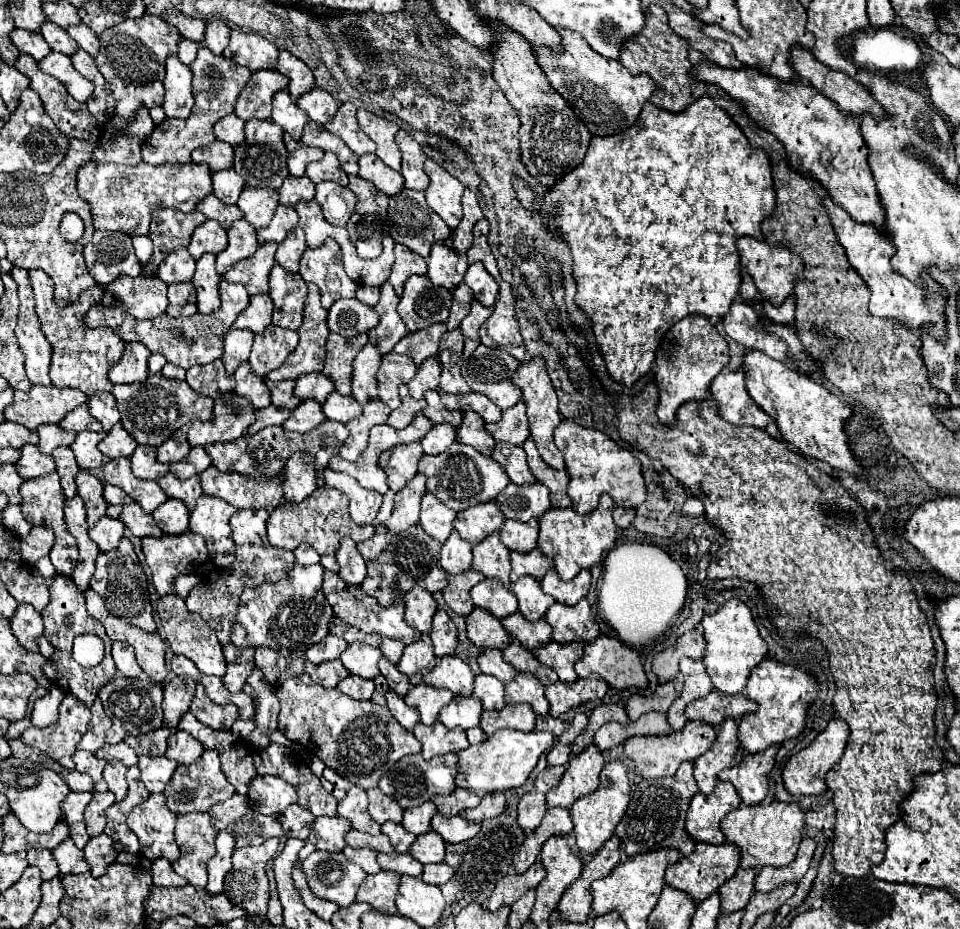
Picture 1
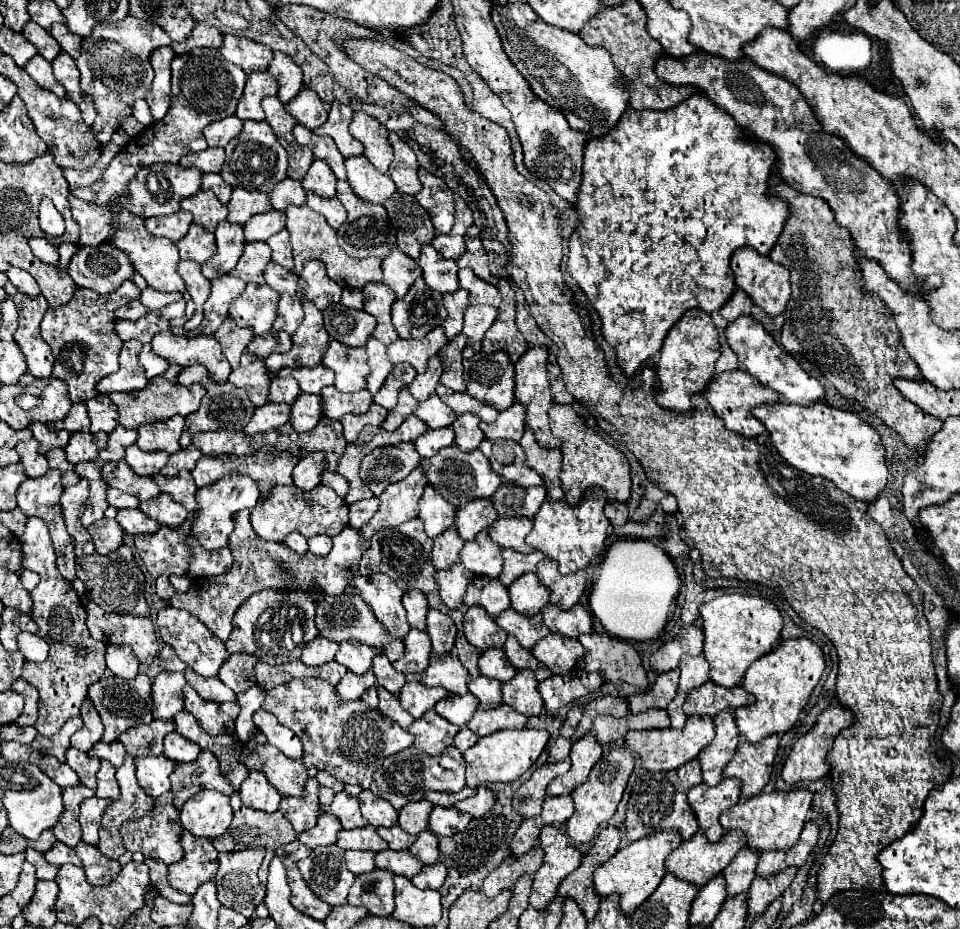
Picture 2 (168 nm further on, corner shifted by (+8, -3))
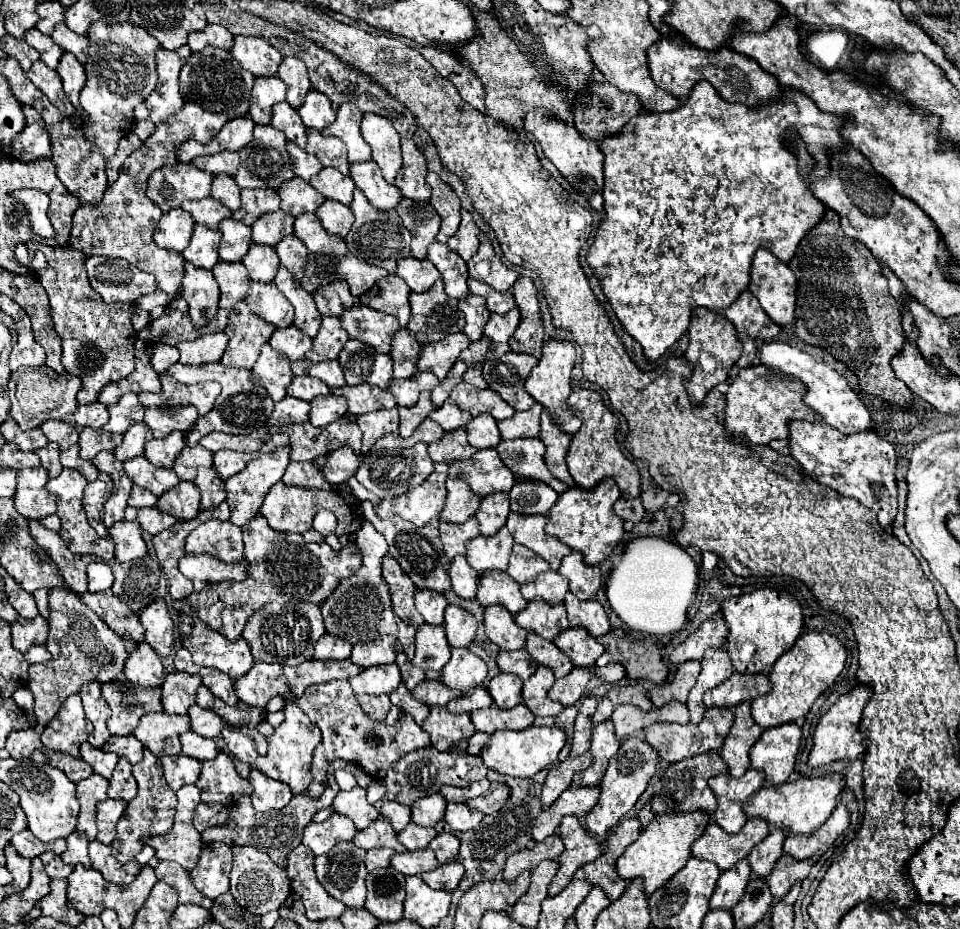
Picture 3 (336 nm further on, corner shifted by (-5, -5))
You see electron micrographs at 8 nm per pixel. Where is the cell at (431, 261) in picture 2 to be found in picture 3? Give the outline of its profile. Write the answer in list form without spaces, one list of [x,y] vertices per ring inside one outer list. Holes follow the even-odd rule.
[[[434,241],[428,247],[426,259],[430,259],[434,263],[434,267],[440,271],[442,281],[444,281],[444,291],[448,297],[452,297],[452,299],[468,297],[468,293],[470,293],[468,285],[466,285],[468,267],[460,255],[456,255],[452,249],[448,249],[448,245]]]

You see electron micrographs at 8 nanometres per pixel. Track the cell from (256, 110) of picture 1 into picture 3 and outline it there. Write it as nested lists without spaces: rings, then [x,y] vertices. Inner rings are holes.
[[[278,77],[256,79],[250,91],[250,109],[248,115],[256,125],[270,125],[272,105],[284,101],[286,85]]]

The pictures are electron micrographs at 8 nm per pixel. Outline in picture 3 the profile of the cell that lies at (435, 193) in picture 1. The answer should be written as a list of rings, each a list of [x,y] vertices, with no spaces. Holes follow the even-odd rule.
[[[428,171],[426,183],[432,187],[430,205],[438,211],[442,219],[436,241],[446,243],[448,237],[454,235],[454,231],[458,231],[458,225],[460,225],[460,199],[434,171]]]

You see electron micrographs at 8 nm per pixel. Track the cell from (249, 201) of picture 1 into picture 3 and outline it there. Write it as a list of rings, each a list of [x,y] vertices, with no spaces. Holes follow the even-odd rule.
[[[242,189],[242,207],[232,213],[234,219],[252,225],[262,213],[272,213],[280,209],[280,197],[274,189]]]

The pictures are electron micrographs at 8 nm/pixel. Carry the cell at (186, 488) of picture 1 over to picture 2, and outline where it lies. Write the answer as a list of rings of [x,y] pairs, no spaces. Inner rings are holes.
[[[181,471],[175,477],[153,475],[153,479],[159,485],[161,493],[169,493],[173,497],[173,501],[181,503],[189,513],[193,513],[197,509],[197,501],[195,501],[197,487],[195,487],[195,481],[189,471]]]

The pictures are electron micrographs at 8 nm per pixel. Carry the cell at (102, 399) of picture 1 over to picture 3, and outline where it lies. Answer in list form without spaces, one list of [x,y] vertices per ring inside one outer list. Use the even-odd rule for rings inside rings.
[[[126,393],[116,405],[108,407],[110,421],[104,425],[104,431],[126,433],[132,423],[144,419],[144,405],[138,401],[136,393]]]

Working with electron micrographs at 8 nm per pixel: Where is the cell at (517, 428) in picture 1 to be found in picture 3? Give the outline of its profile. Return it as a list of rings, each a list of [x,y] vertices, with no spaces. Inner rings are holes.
[[[534,403],[532,409],[514,413],[514,417],[498,421],[498,429],[502,439],[518,439],[518,437],[538,437],[540,433],[540,413],[542,405]]]

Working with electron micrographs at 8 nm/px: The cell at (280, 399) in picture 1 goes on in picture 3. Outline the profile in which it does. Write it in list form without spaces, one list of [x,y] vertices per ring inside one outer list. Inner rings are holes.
[[[294,377],[288,385],[288,395],[302,401],[312,401],[318,395],[330,395],[330,387],[314,377]]]

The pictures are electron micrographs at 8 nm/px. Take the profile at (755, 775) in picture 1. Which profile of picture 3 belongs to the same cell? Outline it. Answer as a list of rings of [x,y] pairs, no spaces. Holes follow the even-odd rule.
[[[796,723],[766,729],[750,751],[750,767],[762,769],[770,785],[784,783],[796,765],[802,729]]]

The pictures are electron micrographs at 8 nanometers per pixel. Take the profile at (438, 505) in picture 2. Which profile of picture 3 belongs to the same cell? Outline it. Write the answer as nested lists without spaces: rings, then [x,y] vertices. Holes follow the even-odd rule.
[[[450,477],[446,481],[446,489],[448,489],[448,497],[440,513],[440,519],[446,519],[450,523],[464,523],[478,511],[482,497],[474,495],[474,491],[468,487],[464,477],[456,477],[456,479]]]

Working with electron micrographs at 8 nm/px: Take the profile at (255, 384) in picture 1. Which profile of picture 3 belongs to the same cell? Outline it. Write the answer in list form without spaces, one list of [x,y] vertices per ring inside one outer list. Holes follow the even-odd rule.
[[[268,343],[262,347],[262,353],[252,373],[260,379],[260,383],[266,387],[268,395],[274,401],[282,401],[286,397],[286,387],[294,379],[294,373],[290,369],[290,361],[286,359],[286,355],[278,353]]]

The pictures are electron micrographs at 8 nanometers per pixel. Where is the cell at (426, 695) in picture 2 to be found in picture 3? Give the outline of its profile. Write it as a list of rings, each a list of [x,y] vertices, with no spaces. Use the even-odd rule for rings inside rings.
[[[426,679],[426,681],[422,681],[418,687],[414,687],[412,695],[414,695],[418,701],[426,703],[426,705],[446,705],[450,699],[460,697],[462,693],[460,693],[460,691],[454,691],[454,689],[450,689],[450,687],[446,687],[446,685],[444,685],[442,681],[438,681],[438,679]]]

